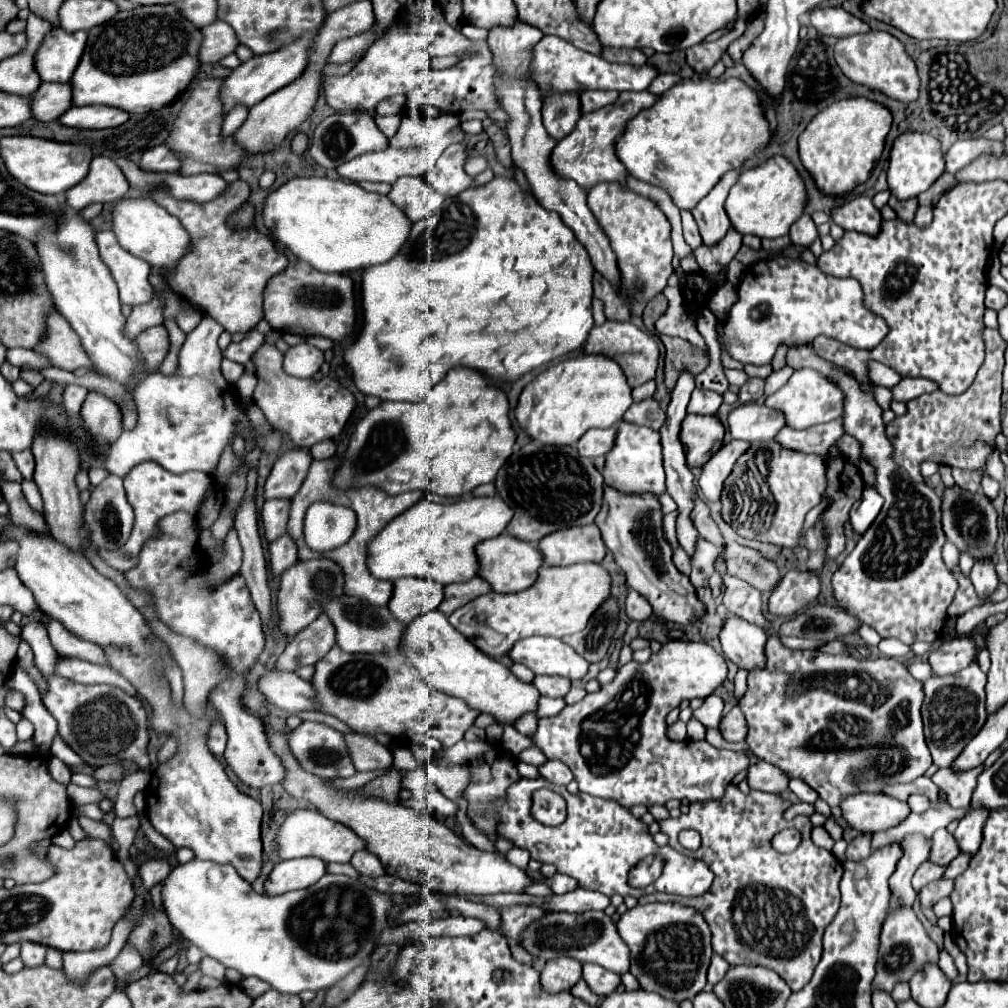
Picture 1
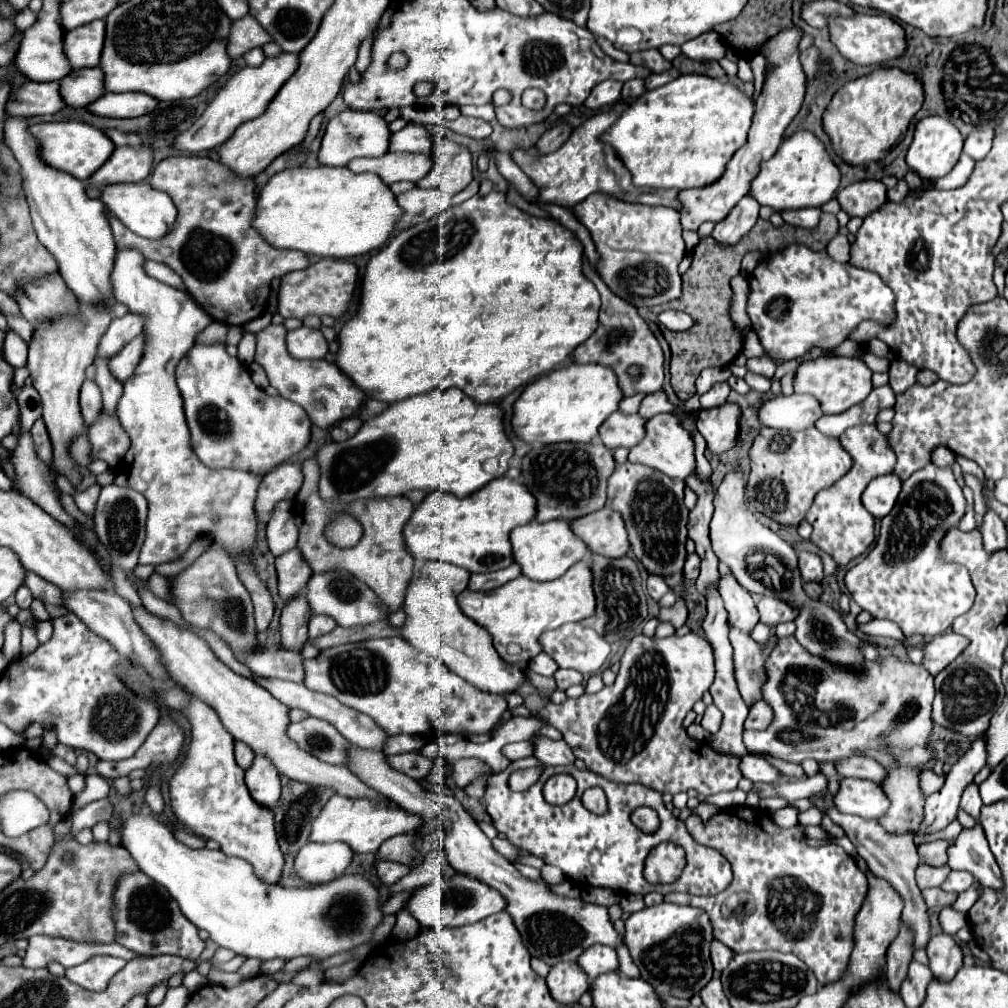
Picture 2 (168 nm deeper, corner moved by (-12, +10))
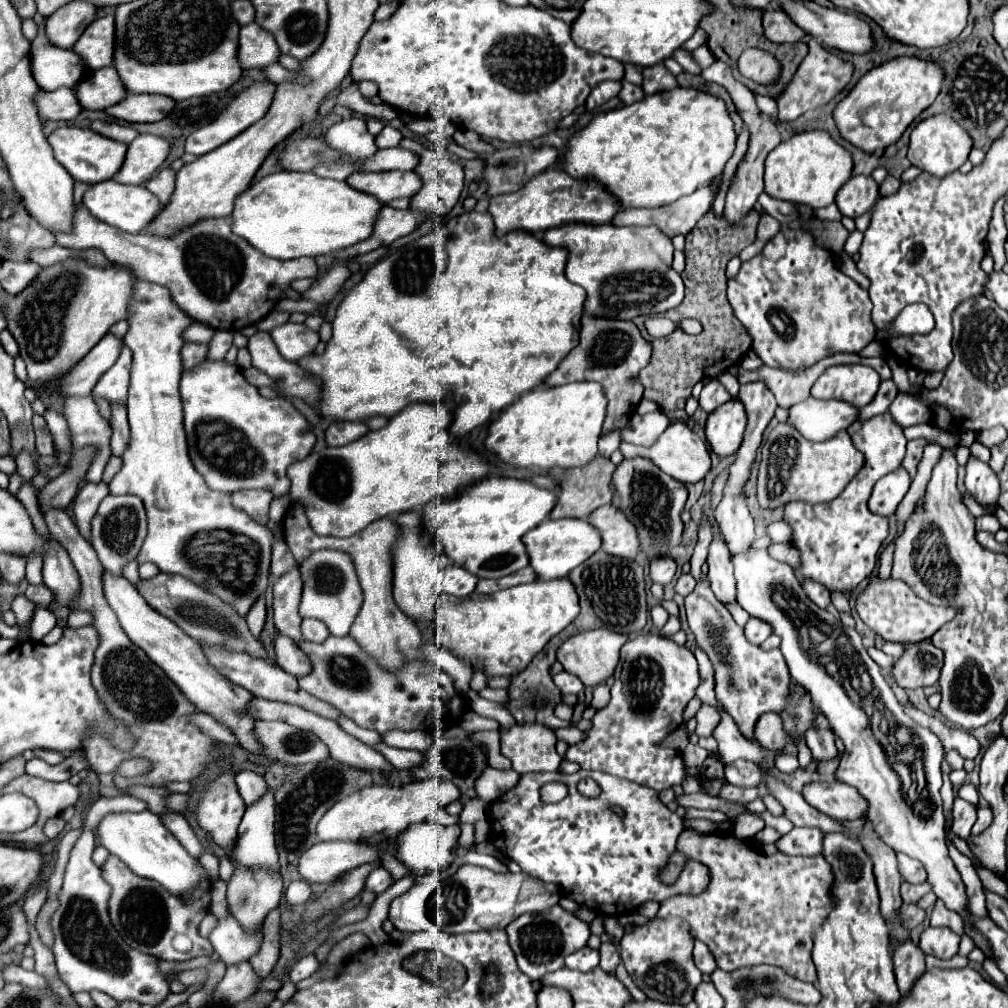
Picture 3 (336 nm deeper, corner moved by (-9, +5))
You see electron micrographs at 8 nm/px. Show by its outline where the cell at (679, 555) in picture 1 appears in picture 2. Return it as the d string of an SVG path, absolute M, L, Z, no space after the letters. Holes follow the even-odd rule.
M692 553L692 555L688 555L686 565L684 565L684 577L694 581L698 577L698 571L700 571L700 557L696 553Z

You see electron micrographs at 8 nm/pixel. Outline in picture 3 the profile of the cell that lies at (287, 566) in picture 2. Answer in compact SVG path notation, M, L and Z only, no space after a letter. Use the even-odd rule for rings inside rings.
M297 568L283 574L273 584L275 628L279 634L287 634L293 640L301 640L301 616L299 616L301 586L303 582Z

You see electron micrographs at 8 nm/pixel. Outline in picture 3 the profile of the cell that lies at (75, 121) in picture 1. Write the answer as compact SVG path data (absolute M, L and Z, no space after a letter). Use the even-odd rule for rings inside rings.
M129 94L119 104L107 108L105 112L125 120L125 122L159 122L163 116L169 116L175 106L175 100L159 94Z

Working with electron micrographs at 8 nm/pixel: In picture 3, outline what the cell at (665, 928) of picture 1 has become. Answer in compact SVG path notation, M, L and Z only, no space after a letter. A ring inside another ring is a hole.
M653 918L645 926L635 926L625 932L621 940L621 960L633 982L651 1000L687 1006L693 1000L695 988L701 984L701 972L693 964L693 938L689 928L679 918Z

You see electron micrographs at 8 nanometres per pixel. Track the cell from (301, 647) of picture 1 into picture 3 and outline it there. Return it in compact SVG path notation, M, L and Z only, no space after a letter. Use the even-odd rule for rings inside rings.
M303 620L301 634L303 634L303 640L309 640L309 642L323 642L329 636L327 626L319 620Z

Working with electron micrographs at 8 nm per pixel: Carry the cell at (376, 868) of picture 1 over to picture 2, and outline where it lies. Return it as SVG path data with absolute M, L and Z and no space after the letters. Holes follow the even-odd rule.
M376 859L374 867L378 871L380 881L386 883L386 885L394 885L398 879L402 879L410 871L408 865L402 865L402 863L396 863L396 861L384 861L384 859Z

